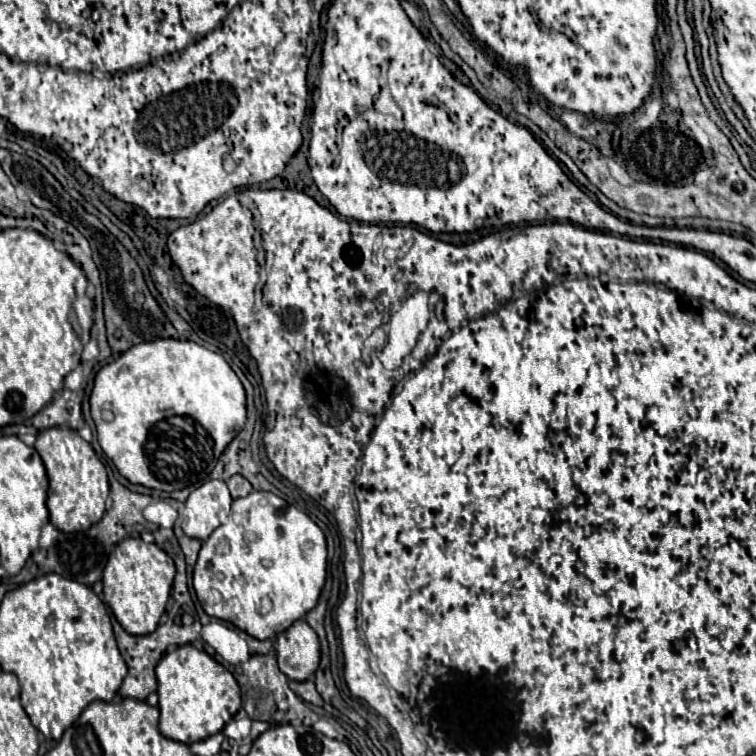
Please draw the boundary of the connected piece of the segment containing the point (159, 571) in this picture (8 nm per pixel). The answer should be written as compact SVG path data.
M127 537L117 543L115 551L109 555L103 571L103 601L111 607L121 627L131 635L153 633L171 595L173 577L175 563L161 547L155 543L145 543L139 537Z

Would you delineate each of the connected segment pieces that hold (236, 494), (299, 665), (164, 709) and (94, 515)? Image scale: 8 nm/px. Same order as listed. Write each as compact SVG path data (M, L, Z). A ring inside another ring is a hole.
M233 475L233 477L227 481L227 487L229 487L229 491L233 499L245 497L245 495L249 495L249 493L253 491L251 483L249 483L245 477L241 477L241 475Z
M303 619L277 635L277 663L295 681L305 681L315 673L319 665L319 639Z
M181 645L163 655L155 667L159 695L159 731L185 745L215 735L241 707L241 689L235 677L205 651L193 645Z
M61 427L41 431L37 435L35 449L41 455L49 477L47 509L49 509L51 523L65 533L87 531L105 513L105 501L109 495L105 465L101 465L99 457L95 455L93 447L87 441L83 441L73 431Z

